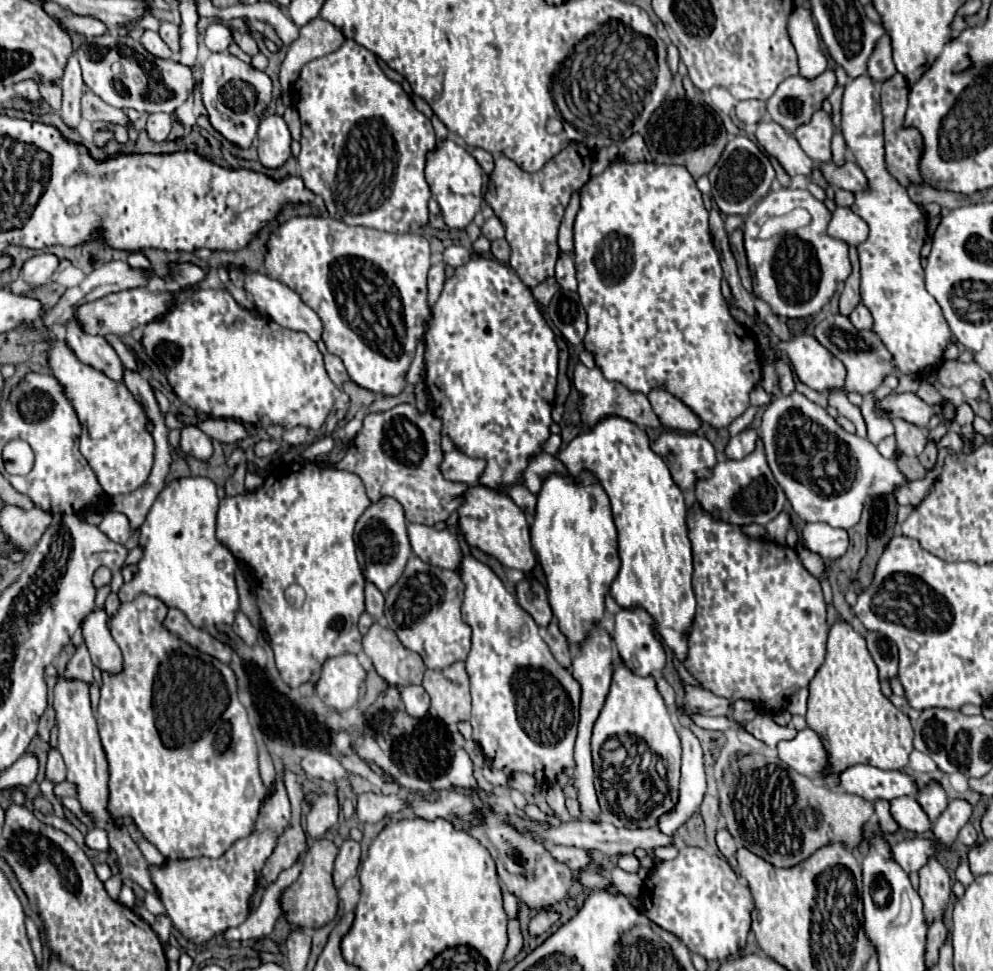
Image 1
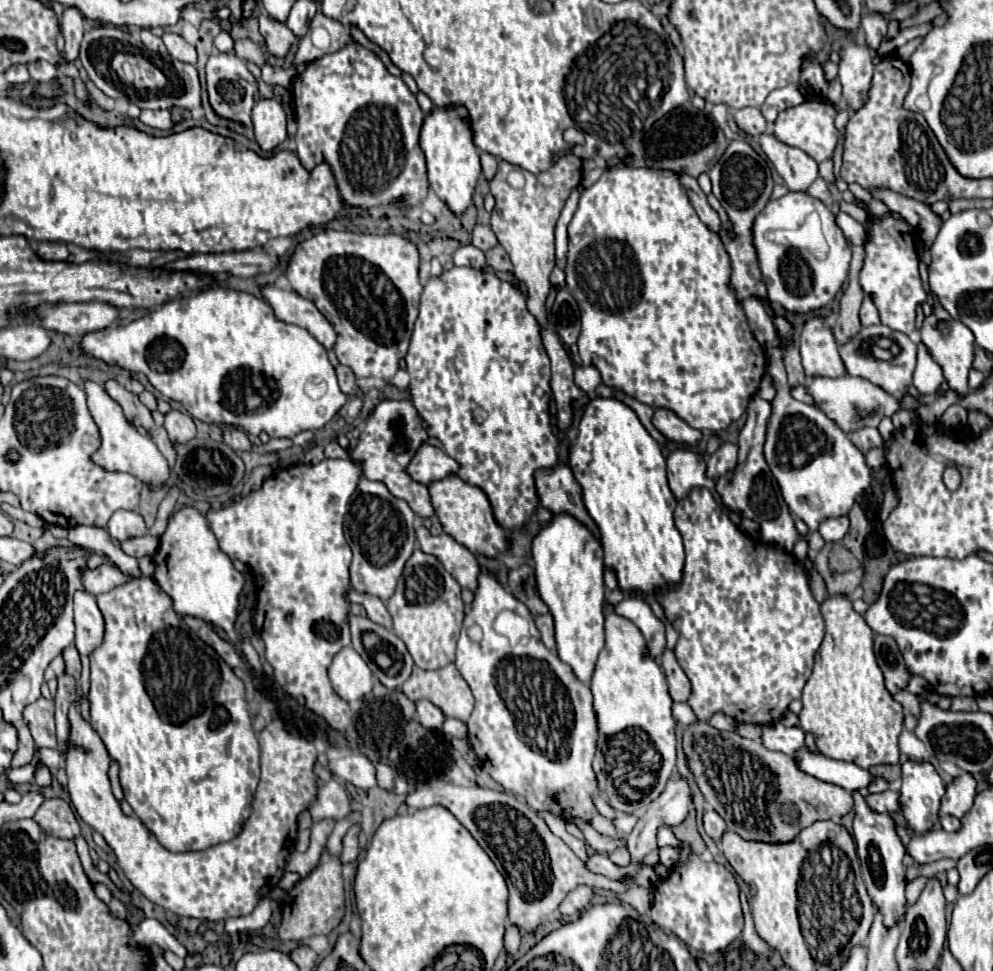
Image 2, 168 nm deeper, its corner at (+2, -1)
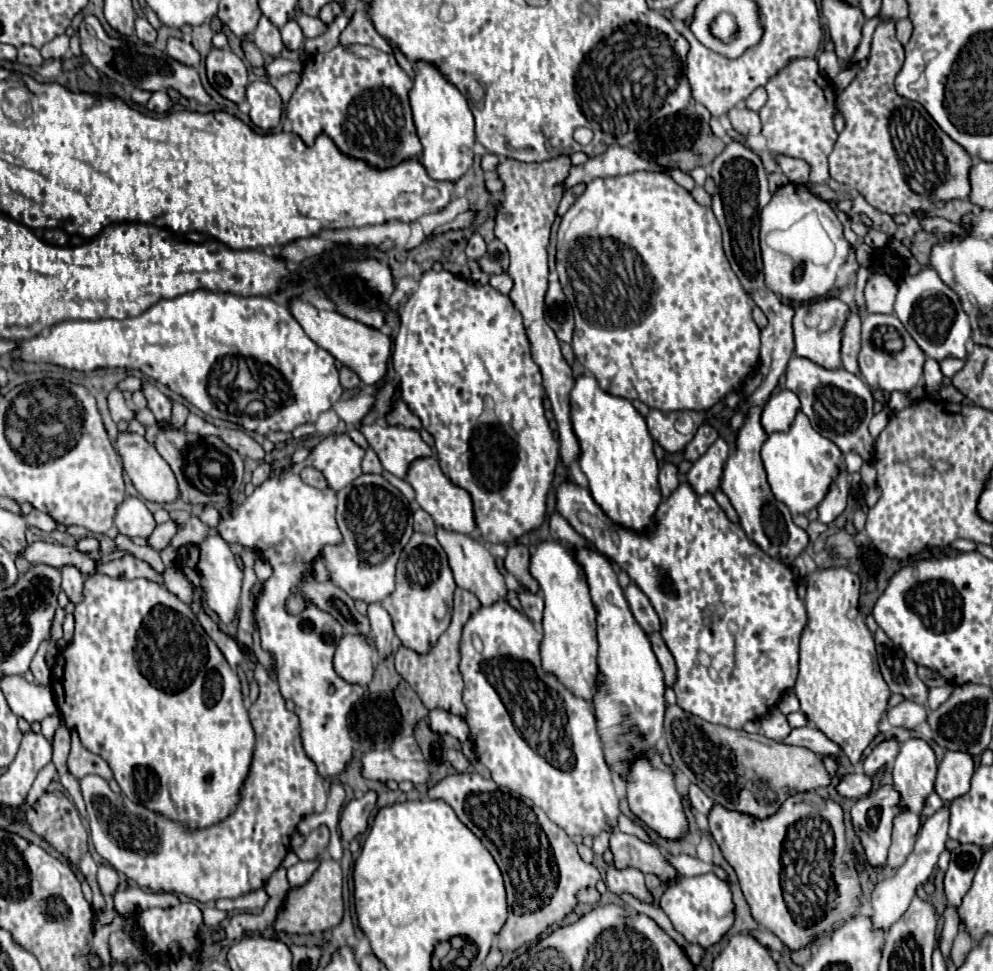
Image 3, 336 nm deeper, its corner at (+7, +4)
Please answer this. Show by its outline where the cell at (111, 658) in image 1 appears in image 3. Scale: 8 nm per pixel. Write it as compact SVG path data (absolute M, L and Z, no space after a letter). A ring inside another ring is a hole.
M64 567L62 571L62 589L68 599L78 605L84 599L84 575L74 567Z

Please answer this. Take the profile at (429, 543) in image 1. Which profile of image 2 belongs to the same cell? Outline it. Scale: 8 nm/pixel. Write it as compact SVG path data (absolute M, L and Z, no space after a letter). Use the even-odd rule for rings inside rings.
M425 526L417 530L417 540L421 550L437 556L443 562L445 570L461 584L461 588L477 590L477 576L481 574L481 566L475 554L471 554L463 544L455 542L449 534L429 534Z

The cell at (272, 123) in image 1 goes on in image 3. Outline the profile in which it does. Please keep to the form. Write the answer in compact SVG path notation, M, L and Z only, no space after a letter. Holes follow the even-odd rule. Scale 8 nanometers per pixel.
M254 81L246 89L250 119L262 131L272 131L282 117L282 99L268 81Z

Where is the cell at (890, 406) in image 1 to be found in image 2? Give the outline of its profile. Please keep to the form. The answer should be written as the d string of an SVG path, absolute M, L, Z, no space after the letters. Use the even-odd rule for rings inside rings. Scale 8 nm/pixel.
M841 376L841 378L811 378L811 382L807 384L807 394L813 396L815 406L827 414L829 420L833 420L845 434L851 434L859 428L865 426L879 426L879 422L885 416L893 416L901 406L899 400L891 394L887 394L885 390L881 390L879 386L871 384L865 378L857 378L857 376Z

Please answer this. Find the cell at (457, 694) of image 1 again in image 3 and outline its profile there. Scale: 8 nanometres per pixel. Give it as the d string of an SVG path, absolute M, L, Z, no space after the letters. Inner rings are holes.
M456 589L454 593L454 613L452 613L452 623L450 627L440 635L438 643L432 647L430 653L420 655L416 651L410 651L406 647L400 647L394 653L394 661L396 661L396 671L398 675L416 691L416 695L422 699L422 703L428 709L446 709L454 715L464 715L466 713L466 705L462 703L462 677L458 673L458 661L460 661L460 651L458 651L458 641L460 641L460 633L464 623L468 621L468 617L480 607L480 601L476 599L474 593L466 591L466 589Z

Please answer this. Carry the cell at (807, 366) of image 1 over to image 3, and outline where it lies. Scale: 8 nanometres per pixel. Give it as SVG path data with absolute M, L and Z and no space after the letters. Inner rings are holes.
M824 299L808 305L800 305L794 315L794 353L798 357L808 357L816 365L824 369L840 367L840 339L842 339L842 325L848 317L848 305L840 299Z

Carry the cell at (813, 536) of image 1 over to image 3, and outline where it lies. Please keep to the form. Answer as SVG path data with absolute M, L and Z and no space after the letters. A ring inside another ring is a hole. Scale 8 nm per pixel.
M842 471L840 477L830 487L826 499L818 505L820 521L832 523L838 515L842 515L842 511L846 509L846 499L848 499L848 485L846 485L846 471Z

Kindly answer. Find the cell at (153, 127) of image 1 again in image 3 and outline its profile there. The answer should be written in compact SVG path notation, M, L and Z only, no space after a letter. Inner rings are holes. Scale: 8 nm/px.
M158 91L158 93L152 93L150 101L146 103L146 109L148 109L148 111L160 113L160 115L168 113L168 111L170 111L170 107L172 107L172 101L170 101L170 97L166 95L166 91Z

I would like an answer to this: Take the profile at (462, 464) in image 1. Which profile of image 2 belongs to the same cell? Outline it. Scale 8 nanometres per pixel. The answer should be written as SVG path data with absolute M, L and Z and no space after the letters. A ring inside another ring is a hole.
M421 444L405 472L415 482L429 484L433 480L441 480L449 474L455 474L457 468L459 468L457 462L453 458L449 458L443 450L431 446L431 444Z

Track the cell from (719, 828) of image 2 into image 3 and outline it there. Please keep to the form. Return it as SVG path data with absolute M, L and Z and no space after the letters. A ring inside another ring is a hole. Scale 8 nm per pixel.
M690 785L690 801L692 801L692 807L696 811L700 811L702 815L708 815L710 809L712 809L712 805L714 805L712 799L706 793L702 793L696 785Z

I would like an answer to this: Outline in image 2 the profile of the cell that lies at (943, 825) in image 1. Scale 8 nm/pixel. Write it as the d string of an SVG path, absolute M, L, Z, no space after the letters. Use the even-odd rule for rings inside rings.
M963 772L957 778L953 778L951 784L947 784L947 792L941 800L941 814L961 818L965 812L969 812L973 806L973 798L977 794L975 786L977 782L969 772Z

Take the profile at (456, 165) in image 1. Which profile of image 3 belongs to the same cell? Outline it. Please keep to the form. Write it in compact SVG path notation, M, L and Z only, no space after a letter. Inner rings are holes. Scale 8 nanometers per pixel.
M414 63L414 87L410 91L410 105L414 113L414 125L418 131L418 139L424 147L422 165L426 173L436 181L456 183L466 175L466 171L474 163L472 147L476 143L474 133L474 117L468 107L466 97L450 85L440 71L430 63Z

